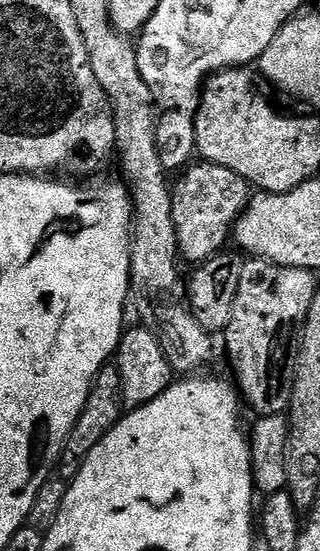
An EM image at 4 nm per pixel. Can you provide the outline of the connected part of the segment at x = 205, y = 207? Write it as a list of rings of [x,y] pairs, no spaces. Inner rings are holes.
[[[204,162],[190,163],[180,176],[181,181],[172,185],[177,250],[184,259],[186,256],[190,260],[190,265],[200,266],[218,255],[228,240],[230,243],[237,220],[249,205],[251,186],[235,170]]]

